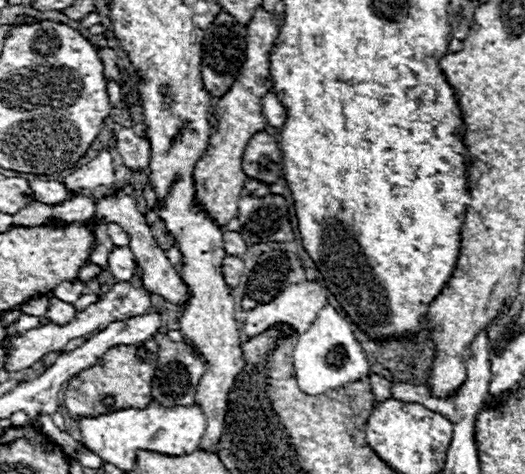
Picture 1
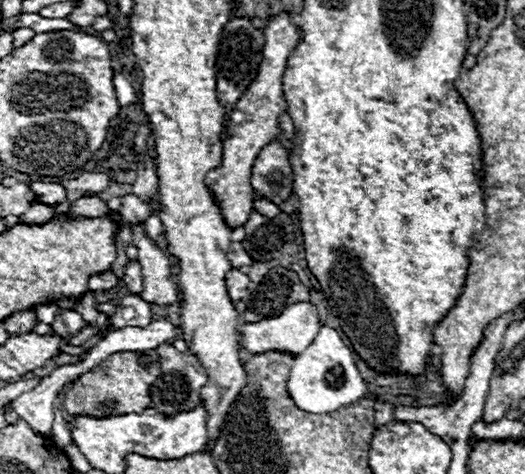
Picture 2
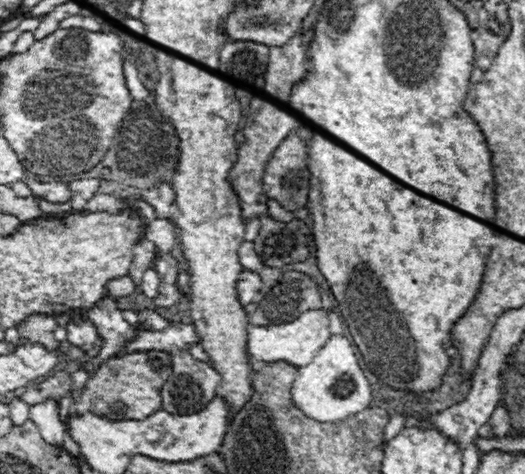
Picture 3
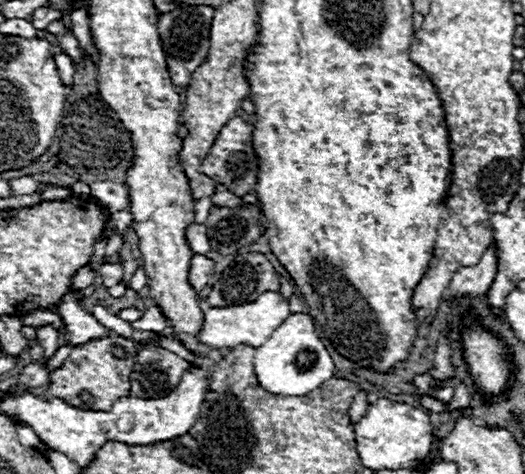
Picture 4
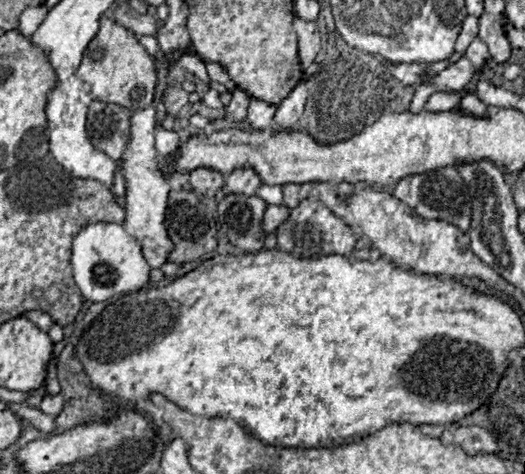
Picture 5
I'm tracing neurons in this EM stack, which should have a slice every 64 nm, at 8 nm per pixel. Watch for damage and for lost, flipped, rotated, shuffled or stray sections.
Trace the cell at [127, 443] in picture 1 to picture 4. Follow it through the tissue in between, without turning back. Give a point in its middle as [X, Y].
[78, 435]

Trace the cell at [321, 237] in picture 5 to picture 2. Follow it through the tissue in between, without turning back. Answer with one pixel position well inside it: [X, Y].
[272, 174]

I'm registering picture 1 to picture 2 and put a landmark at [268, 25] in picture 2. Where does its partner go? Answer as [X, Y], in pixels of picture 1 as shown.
[251, 11]

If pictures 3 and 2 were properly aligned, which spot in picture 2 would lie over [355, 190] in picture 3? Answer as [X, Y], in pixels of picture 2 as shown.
[340, 188]

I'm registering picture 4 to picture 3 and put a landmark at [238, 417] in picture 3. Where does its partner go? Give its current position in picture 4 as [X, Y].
[208, 399]

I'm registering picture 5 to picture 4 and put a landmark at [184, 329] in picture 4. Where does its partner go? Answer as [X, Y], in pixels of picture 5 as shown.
[149, 161]

